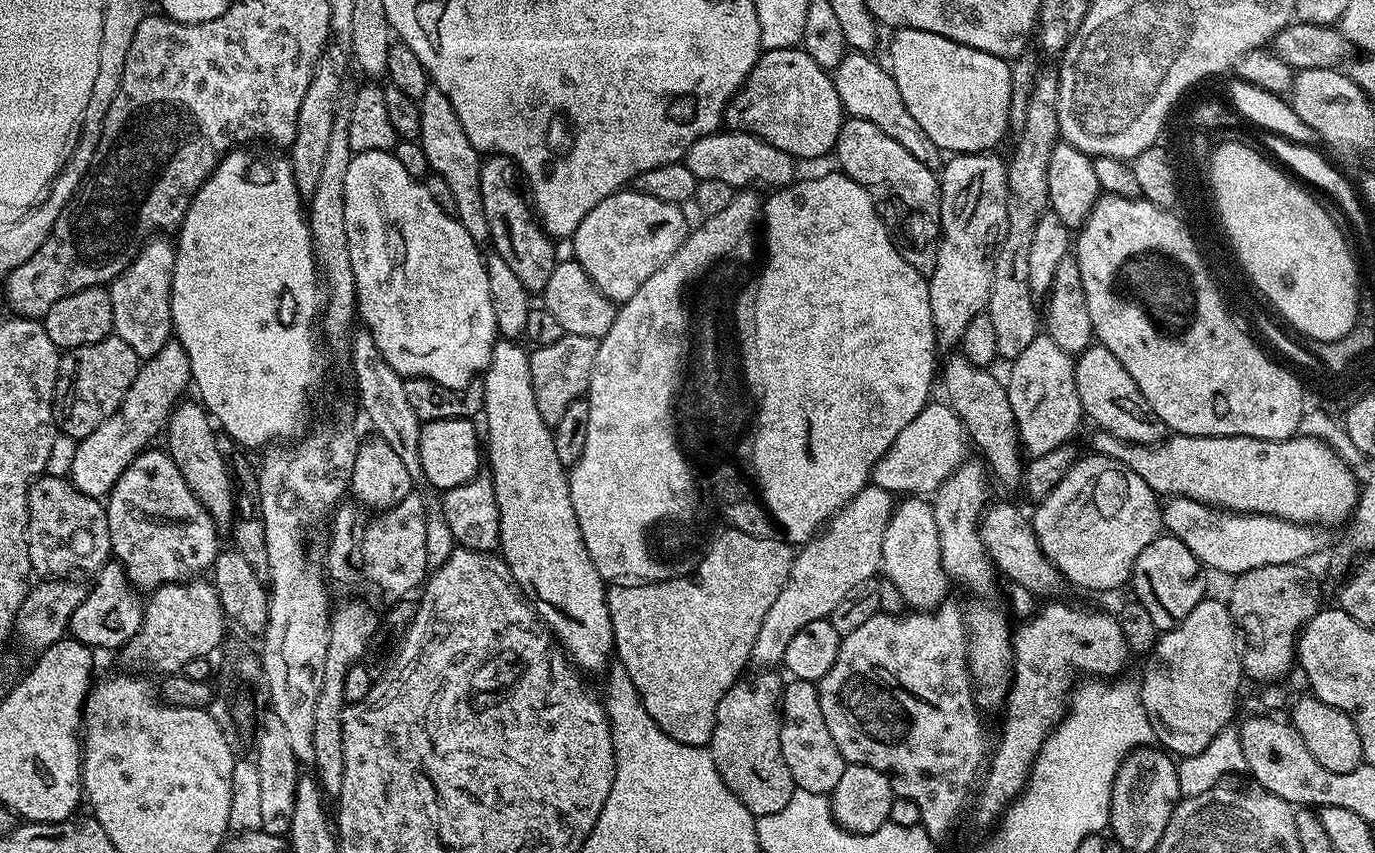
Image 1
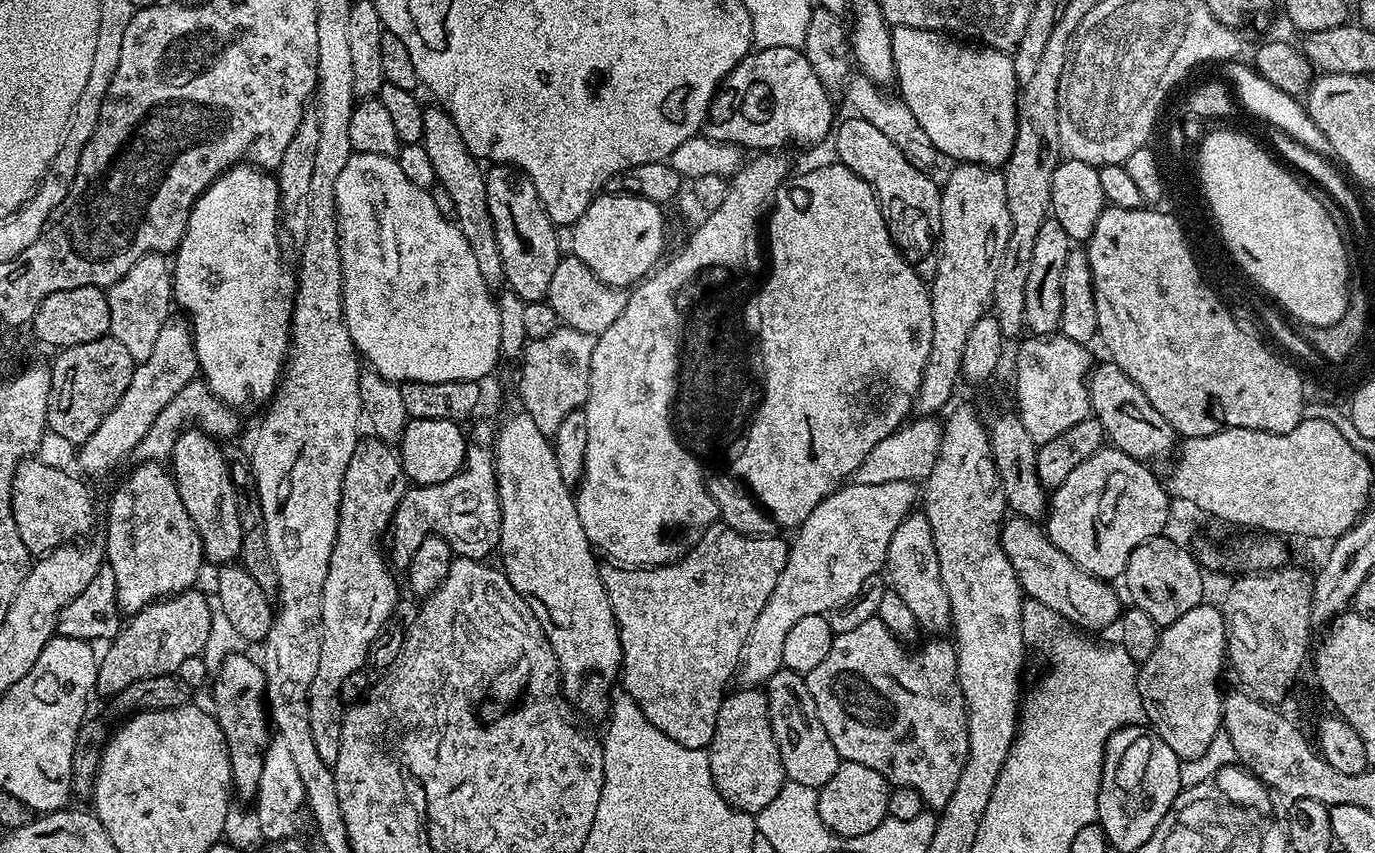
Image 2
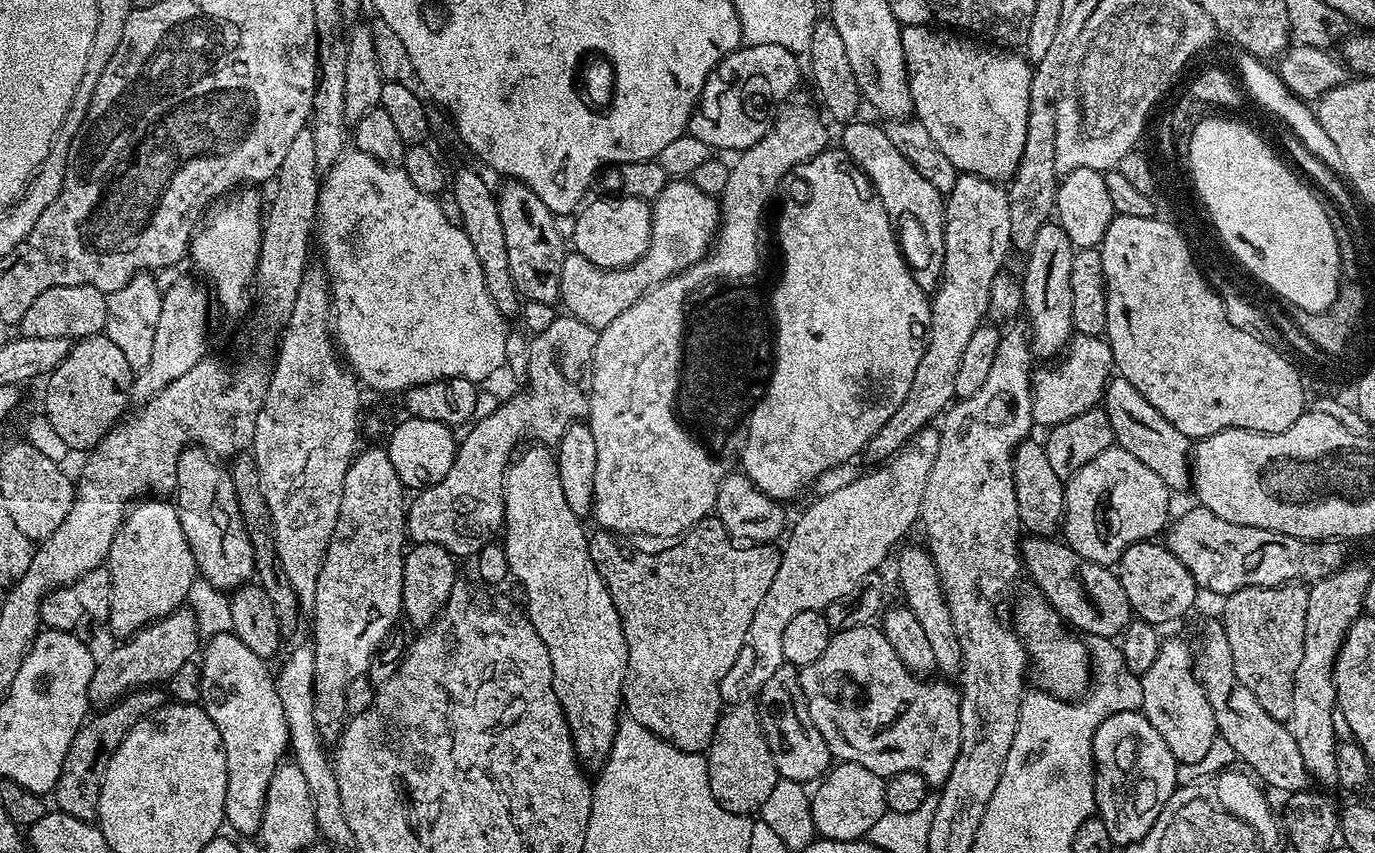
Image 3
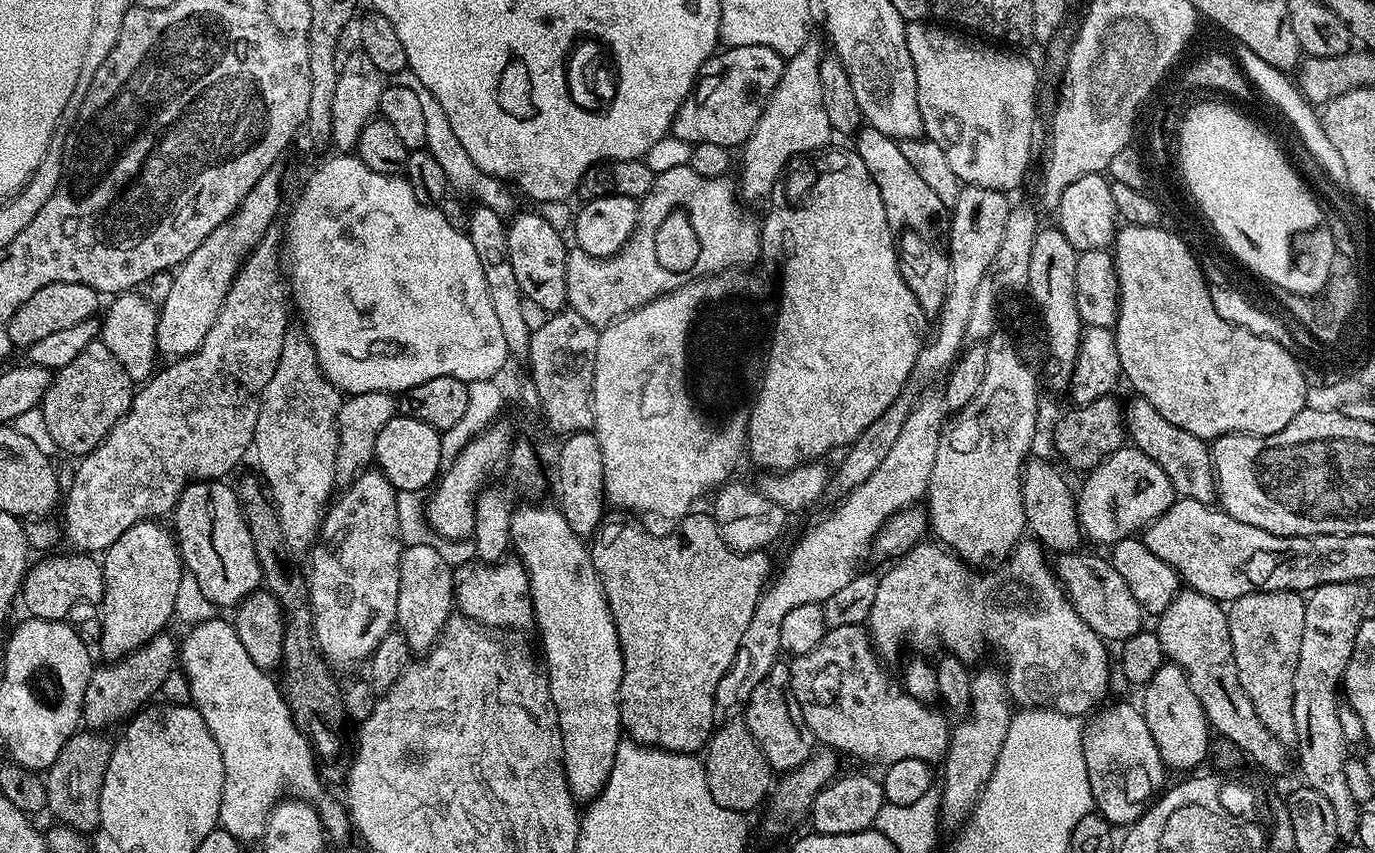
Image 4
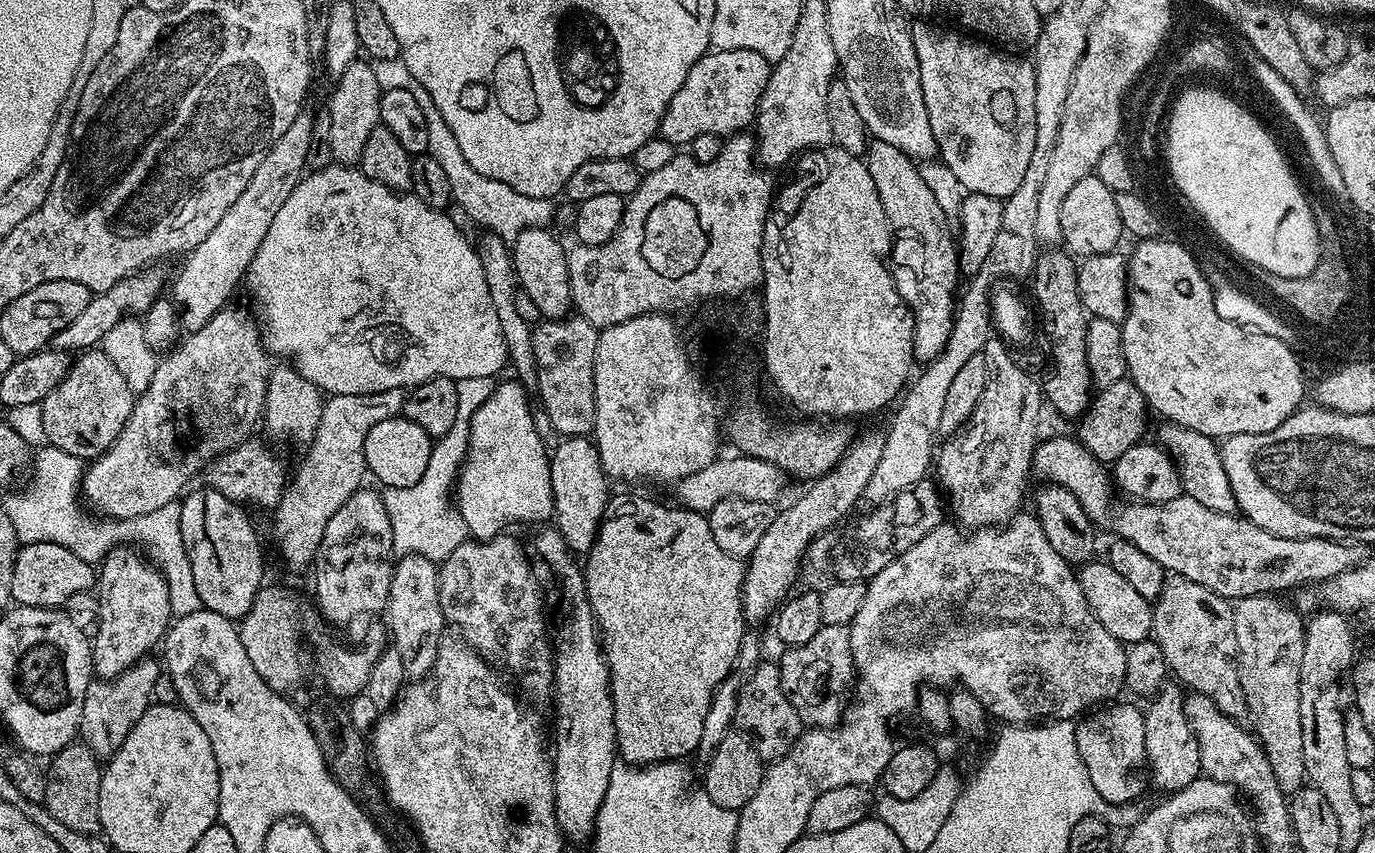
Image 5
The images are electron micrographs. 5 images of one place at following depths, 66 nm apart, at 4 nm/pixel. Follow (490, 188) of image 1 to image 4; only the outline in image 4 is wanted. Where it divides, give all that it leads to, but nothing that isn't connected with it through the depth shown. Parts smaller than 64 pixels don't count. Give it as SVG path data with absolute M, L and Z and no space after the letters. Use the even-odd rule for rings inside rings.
M539 211L519 212L511 217L508 224L510 263L514 265L518 286L522 290L524 299L542 306L542 310L546 310L549 314L563 312L568 303L566 262L570 251L569 245L564 245L565 237L550 226L550 223L540 216Z

